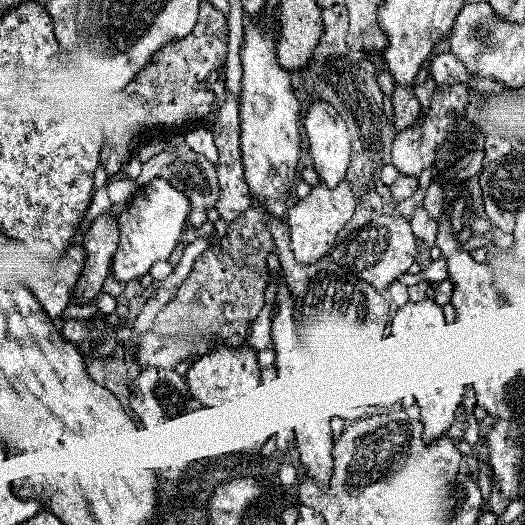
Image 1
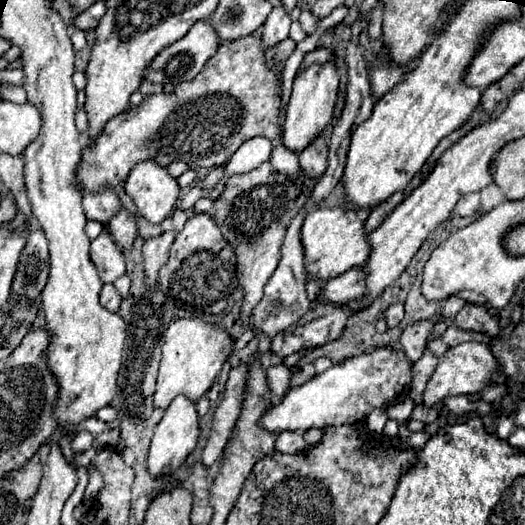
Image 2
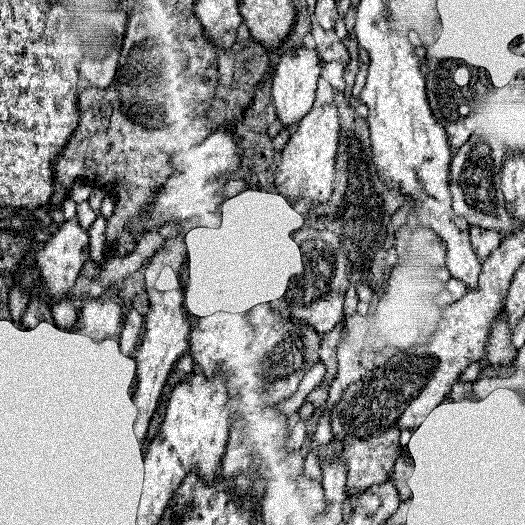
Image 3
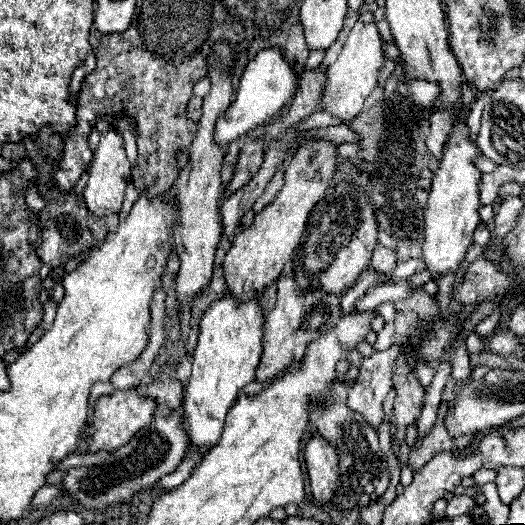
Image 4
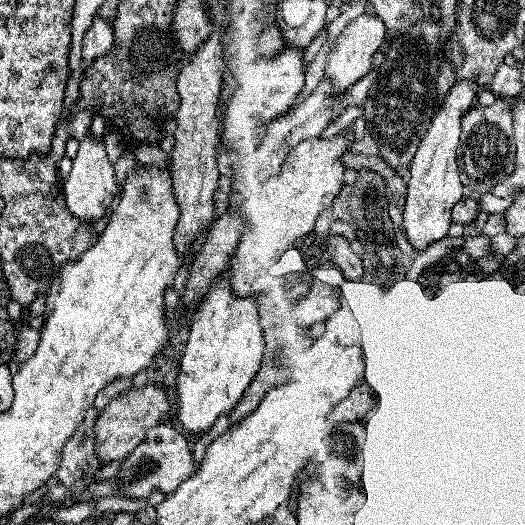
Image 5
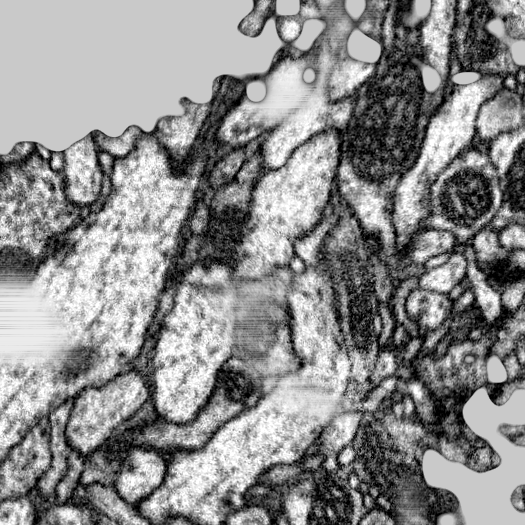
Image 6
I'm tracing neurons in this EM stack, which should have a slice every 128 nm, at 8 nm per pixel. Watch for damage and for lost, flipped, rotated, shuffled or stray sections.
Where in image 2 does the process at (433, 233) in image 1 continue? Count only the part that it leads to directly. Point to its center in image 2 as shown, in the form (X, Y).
(122, 227)

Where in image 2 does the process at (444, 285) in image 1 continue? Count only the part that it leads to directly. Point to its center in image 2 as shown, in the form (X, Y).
(98, 205)

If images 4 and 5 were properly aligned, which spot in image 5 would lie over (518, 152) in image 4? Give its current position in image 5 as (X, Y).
(490, 167)

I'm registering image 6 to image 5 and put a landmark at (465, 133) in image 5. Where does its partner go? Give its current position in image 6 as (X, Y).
(452, 170)

